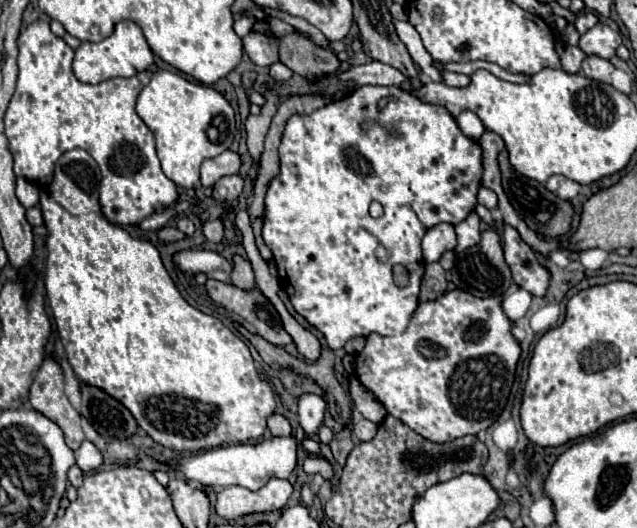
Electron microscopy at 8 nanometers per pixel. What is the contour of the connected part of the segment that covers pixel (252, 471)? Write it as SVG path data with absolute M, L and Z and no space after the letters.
M272 436L256 444L220 446L220 448L202 452L200 456L190 456L190 458L172 460L172 462L176 466L176 472L192 482L202 482L206 486L216 486L216 488L238 484L250 490L258 490L270 478L288 478L292 474L292 470L296 468L296 448L298 446L304 446L304 450L310 456L320 456L320 444L314 438L302 438L302 442L298 442L294 436Z

